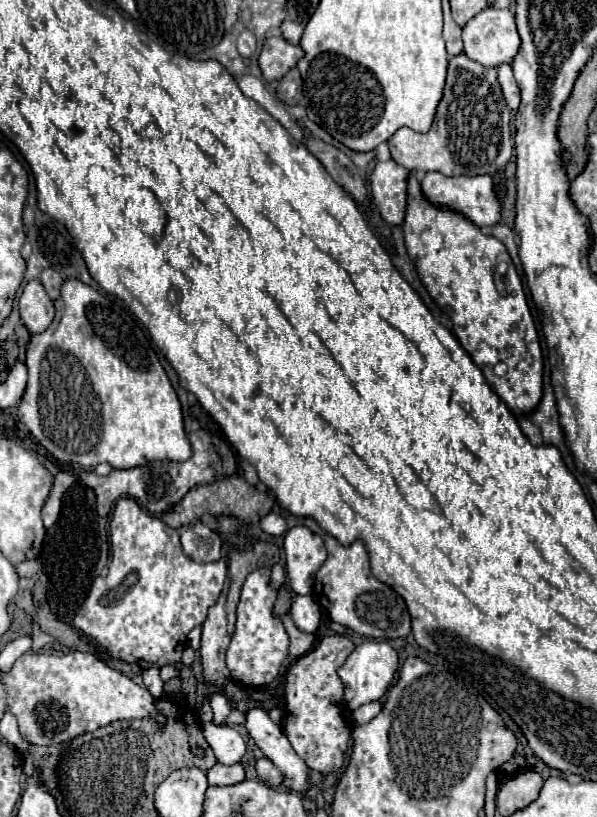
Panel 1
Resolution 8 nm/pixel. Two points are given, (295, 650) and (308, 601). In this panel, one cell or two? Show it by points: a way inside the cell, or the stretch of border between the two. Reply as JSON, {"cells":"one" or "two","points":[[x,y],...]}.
{"cells":"two","points":[[289,613],[291,614],[292,620],[294,621],[294,624],[296,625],[296,628],[298,628],[298,630],[307,633],[318,634]]}

